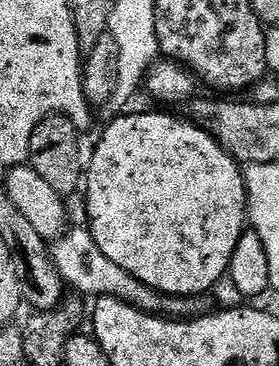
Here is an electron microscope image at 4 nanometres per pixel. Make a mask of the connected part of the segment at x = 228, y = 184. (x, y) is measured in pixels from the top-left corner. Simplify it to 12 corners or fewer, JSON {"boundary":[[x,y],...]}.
{"boundary":[[185,117],[109,120],[88,230],[205,296],[248,227],[243,168]]}

